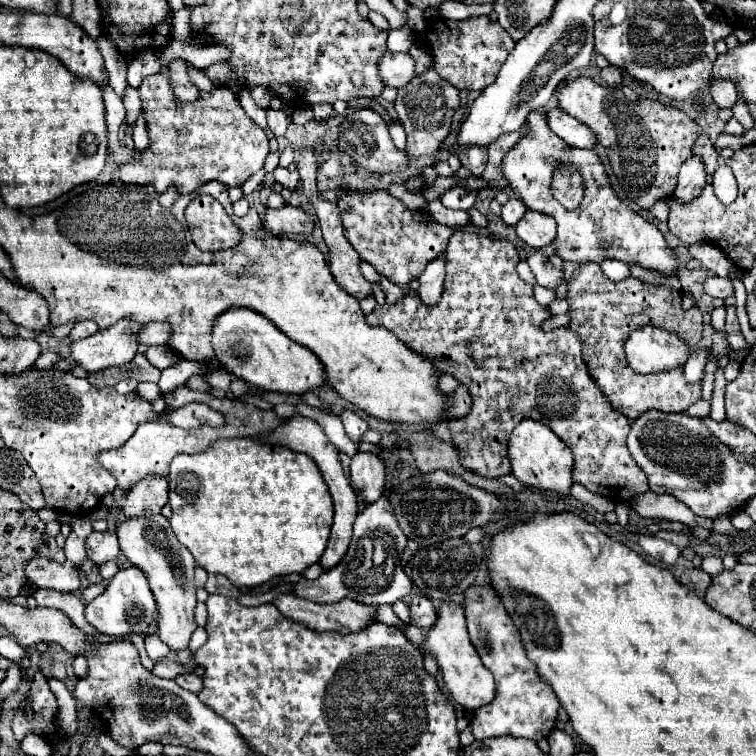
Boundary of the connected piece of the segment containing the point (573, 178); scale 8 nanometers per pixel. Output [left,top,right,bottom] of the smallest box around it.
[551,164,585,210]

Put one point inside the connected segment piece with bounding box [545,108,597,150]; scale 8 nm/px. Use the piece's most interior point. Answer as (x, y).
(566, 127)

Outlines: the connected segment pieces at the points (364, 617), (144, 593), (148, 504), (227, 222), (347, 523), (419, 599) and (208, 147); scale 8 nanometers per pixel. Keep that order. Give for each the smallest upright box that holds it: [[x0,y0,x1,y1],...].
[[273,594,379,634],[85,566,157,638],[121,480,167,518],[187,194,243,252],[267,416,359,570],[411,596,437,628],[117,76,269,194]]

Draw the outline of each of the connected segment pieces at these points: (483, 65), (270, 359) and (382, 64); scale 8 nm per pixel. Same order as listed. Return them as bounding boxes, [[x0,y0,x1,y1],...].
[[415,16,515,92],[213,308,325,394],[379,52,415,88]]

